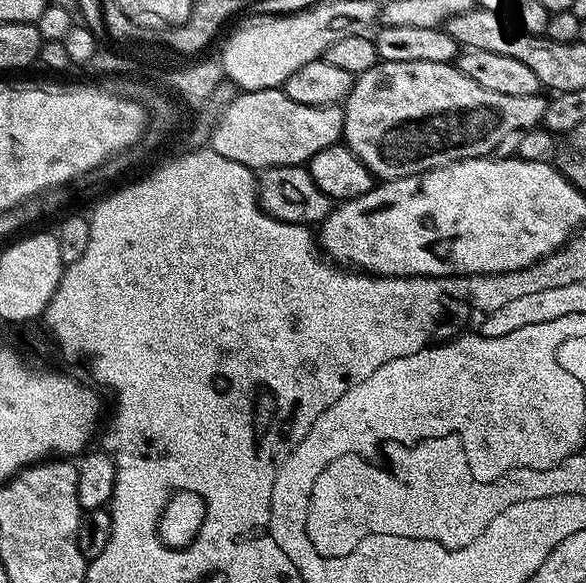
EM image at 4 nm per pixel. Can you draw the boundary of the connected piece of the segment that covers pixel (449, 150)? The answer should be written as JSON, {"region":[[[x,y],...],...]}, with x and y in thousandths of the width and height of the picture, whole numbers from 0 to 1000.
{"region":[[[645,105],[640,117],[608,129],[602,154],[585,177],[585,244],[645,307],[693,305],[799,271],[874,266],[901,223],[925,214],[930,178],[932,170],[915,161],[858,165],[853,158],[831,158],[831,151],[817,151],[811,137],[797,137],[778,111],[763,106]]]}

